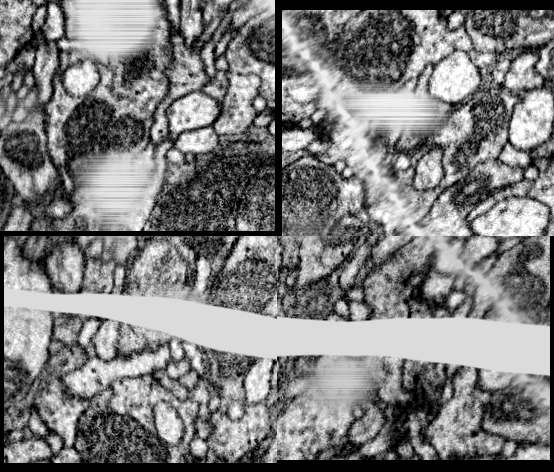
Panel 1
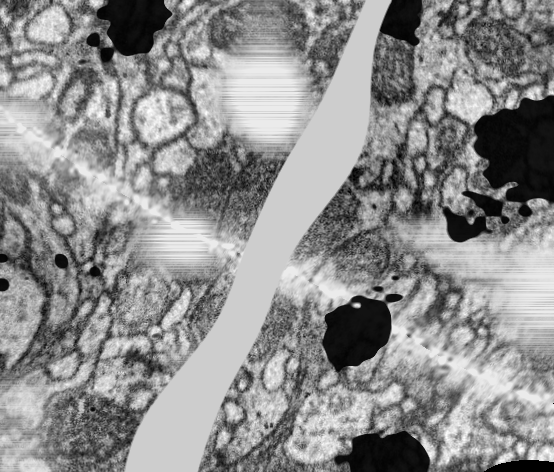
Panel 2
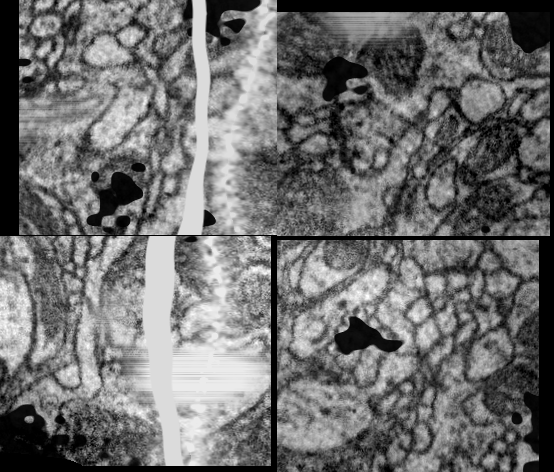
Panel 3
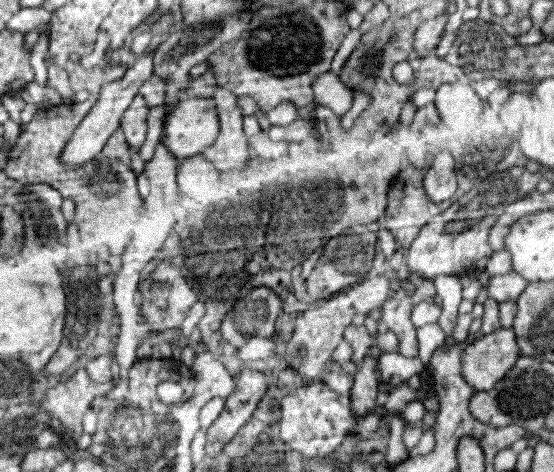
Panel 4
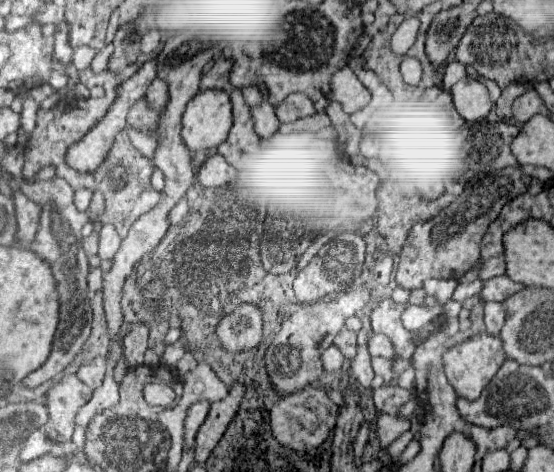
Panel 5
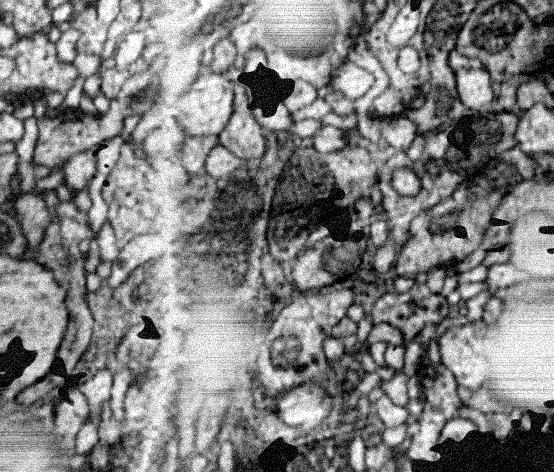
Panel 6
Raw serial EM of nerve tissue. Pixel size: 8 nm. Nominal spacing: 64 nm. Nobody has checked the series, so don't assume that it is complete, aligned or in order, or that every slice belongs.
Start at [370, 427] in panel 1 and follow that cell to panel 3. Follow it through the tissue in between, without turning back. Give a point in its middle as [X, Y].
[385, 405]

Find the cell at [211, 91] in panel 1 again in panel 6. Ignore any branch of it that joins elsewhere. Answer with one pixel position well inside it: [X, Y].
[225, 52]

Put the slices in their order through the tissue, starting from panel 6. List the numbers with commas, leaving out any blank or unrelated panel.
6, 5, 4, 3, 2, 1

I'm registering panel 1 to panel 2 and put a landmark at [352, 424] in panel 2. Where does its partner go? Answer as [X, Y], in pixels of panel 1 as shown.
[336, 432]

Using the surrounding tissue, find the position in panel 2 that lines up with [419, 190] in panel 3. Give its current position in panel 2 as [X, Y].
[431, 197]

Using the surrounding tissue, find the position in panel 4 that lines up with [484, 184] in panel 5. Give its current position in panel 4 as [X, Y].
[496, 180]

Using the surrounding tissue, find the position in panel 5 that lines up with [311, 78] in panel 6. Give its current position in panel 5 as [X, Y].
[311, 90]

